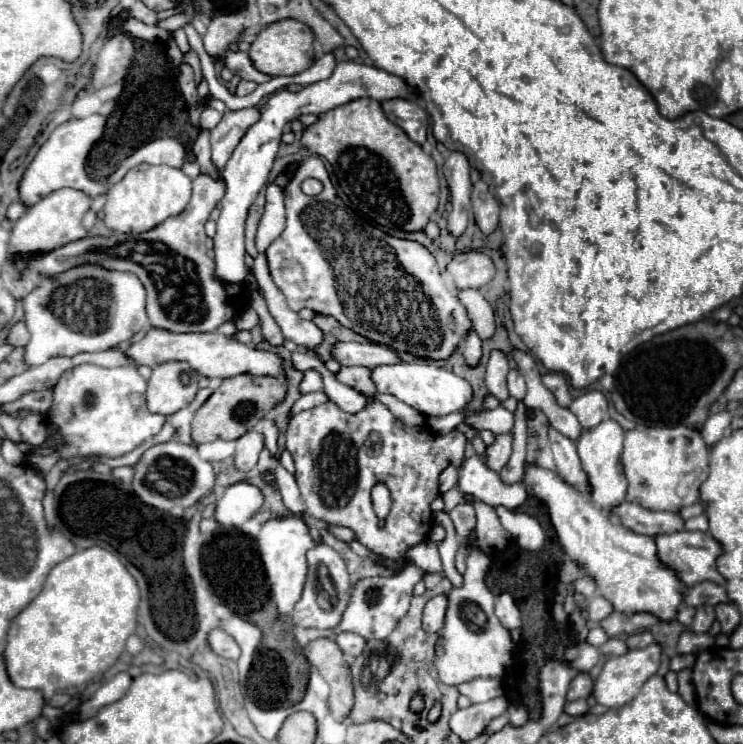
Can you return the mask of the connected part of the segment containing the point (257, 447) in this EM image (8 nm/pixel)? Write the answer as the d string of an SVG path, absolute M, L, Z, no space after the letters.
M248 430L244 436L236 440L236 468L248 472L258 462L258 454L264 448L264 436L258 430Z

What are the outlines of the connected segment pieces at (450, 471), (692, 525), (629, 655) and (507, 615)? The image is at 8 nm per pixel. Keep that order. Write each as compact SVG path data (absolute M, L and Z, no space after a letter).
M456 466L444 468L444 472L440 474L440 492L452 488L456 484L456 480L458 480L458 468Z
M706 516L688 518L688 520L684 520L684 528L686 530L702 530L702 532L706 532L708 530L708 518Z
M652 642L646 648L628 650L624 656L608 658L594 684L594 698L598 700L598 704L604 704L608 708L618 708L618 706L624 706L628 700L632 700L636 696L636 692L640 690L640 686L650 676L656 674L658 666L660 666L660 654L662 654L662 646L658 642Z
M502 592L496 598L496 616L508 630L520 626L520 610L516 606L516 600L512 600L512 596L508 596L508 592Z

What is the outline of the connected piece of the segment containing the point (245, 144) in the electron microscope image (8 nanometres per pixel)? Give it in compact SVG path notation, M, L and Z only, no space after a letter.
M352 60L340 62L334 70L334 74L328 80L310 84L302 88L300 92L288 92L278 90L268 96L268 100L262 106L260 120L252 124L236 150L232 152L226 168L224 168L224 180L226 180L226 196L222 198L220 218L218 218L218 230L214 236L214 252L216 252L216 276L224 282L224 288L230 296L236 296L242 290L242 282L246 280L246 262L244 262L244 220L248 216L248 208L256 200L262 186L268 182L268 174L272 170L274 158L278 154L282 130L286 122L292 122L294 118L302 114L324 114L336 106L342 106L346 102L358 100L358 98L374 98L374 100L388 100L388 98L414 98L412 88L404 84L402 78L396 78L384 70L378 70L374 66L358 64Z

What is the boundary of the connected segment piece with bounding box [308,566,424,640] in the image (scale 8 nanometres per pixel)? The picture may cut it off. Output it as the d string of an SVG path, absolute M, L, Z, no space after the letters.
M408 566L406 570L394 574L394 576L372 576L372 578L362 578L354 584L350 602L342 614L342 620L336 628L332 630L310 630L308 636L310 640L314 638L328 638L328 636L336 636L344 630L356 632L366 640L374 640L374 638L386 638L394 626L400 622L400 618L408 612L410 606L410 598L412 598L412 588L416 582L420 582L424 578L424 572L416 566Z

